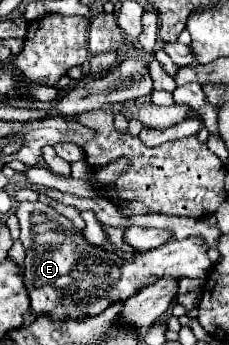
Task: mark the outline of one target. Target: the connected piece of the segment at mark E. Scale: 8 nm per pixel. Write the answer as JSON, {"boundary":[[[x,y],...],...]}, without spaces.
{"boundary":[[[20,202],[20,204],[16,206],[16,216],[18,216],[18,220],[20,220],[20,240],[22,240],[24,248],[26,248],[24,286],[26,286],[28,296],[30,296],[30,312],[32,312],[32,316],[36,316],[36,318],[38,318],[38,316],[48,316],[50,320],[84,320],[84,318],[92,318],[92,316],[102,314],[102,310],[110,308],[114,302],[124,302],[126,298],[130,298],[130,296],[132,296],[134,292],[138,292],[152,276],[156,276],[156,278],[178,278],[178,280],[180,280],[180,278],[206,278],[208,272],[210,272],[210,266],[212,266],[212,262],[210,262],[208,256],[206,256],[208,246],[204,244],[204,240],[202,240],[200,236],[190,236],[190,238],[180,240],[180,242],[178,242],[178,240],[170,240],[170,242],[166,242],[166,244],[160,246],[160,248],[154,248],[154,250],[148,250],[148,252],[136,252],[134,256],[130,256],[130,254],[118,254],[118,252],[114,252],[114,250],[104,250],[104,248],[100,248],[100,246],[90,244],[90,242],[84,238],[84,234],[82,234],[80,230],[76,230],[74,224],[72,224],[66,216],[58,214],[54,208],[42,204],[42,202]]]}

